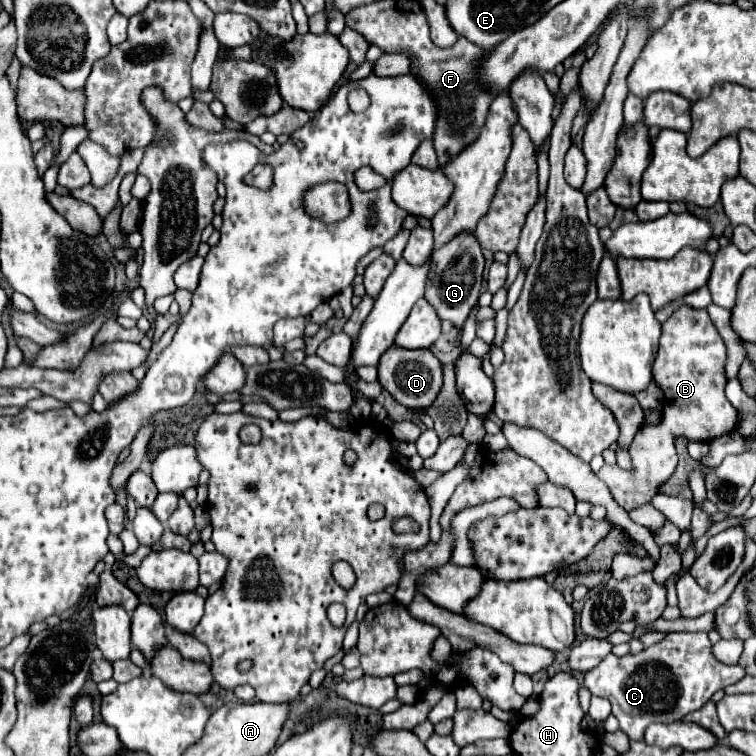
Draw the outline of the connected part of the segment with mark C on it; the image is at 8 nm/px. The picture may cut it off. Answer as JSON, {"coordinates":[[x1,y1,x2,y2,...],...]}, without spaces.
{"coordinates":[[698,631,698,633,668,633,662,641,650,645,648,649,644,649,644,651,640,651,640,653,636,653,636,655,616,657,614,653,610,653,606,659,600,661,598,667,594,667,592,671,588,671,588,673,584,675,584,687,586,687,586,689,602,689,602,697,606,697,606,699,612,703,612,715,618,719,620,729,622,729,632,741,636,741,636,739,642,739,642,737,644,737,644,729,646,729,650,723,674,723,674,721,680,721,684,715,700,709,706,701,710,701,710,697,712,697,718,689,724,689,726,685,732,685,732,683,740,681,744,675,746,675,746,671,744,671,740,665,722,665,722,663,712,655,712,645,710,645,708,635,706,635,704,631]]}

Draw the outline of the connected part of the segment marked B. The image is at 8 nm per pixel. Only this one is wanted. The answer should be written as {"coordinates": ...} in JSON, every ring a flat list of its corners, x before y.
{"coordinates":[[682,305,680,309,674,311,674,315,662,325,662,337,660,337,660,349,658,355,654,359,652,365,652,381,662,387,664,391,664,411,662,411,662,421,660,425,642,426,630,447,630,455,632,455,632,465,634,471,626,473,616,465,604,465,598,471,598,477,608,485,610,493,614,495,614,499,618,501,618,505,622,505,626,511,640,507,644,503,650,503,650,499,658,493,658,485,662,485,670,473,674,473,676,463,678,463,678,455,674,451,674,439,676,437,686,437,688,441,712,441,720,435,726,435,730,431,734,431,736,423,738,423,738,411,732,407,732,403,726,399,724,395,724,387,726,387,726,345,724,339,720,337,720,333,716,331,716,327,712,325,708,311,706,309,694,309,694,307,686,307]]}

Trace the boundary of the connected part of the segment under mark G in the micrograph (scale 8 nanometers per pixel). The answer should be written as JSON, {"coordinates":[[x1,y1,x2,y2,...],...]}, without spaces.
{"coordinates":[[462,233,432,255,432,269,428,275,426,301,436,309,440,319,448,319,456,329,462,329,470,309,478,303,482,285,484,257,476,237]]}

